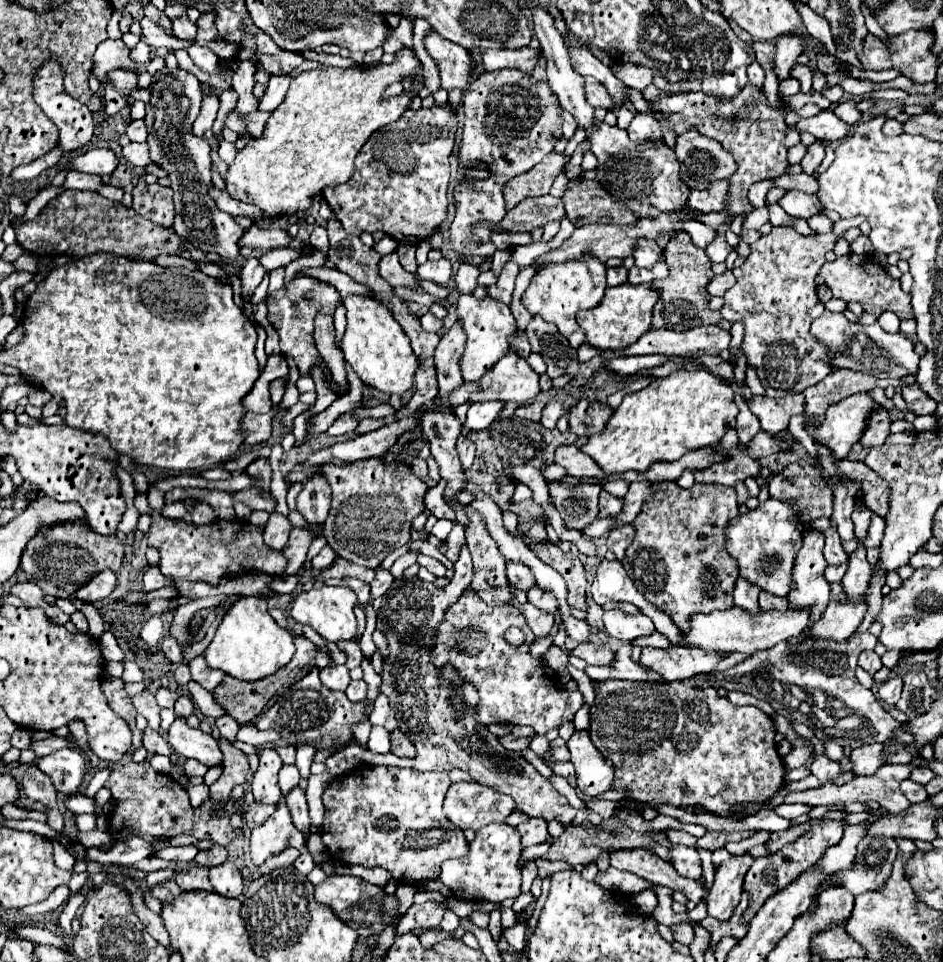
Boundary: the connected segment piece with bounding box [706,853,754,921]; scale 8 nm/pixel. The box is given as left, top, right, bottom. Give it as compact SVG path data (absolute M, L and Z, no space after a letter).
M742 853L742 855L732 855L728 861L724 861L716 869L716 879L714 879L712 891L706 897L710 917L714 917L718 921L730 919L732 911L740 903L742 881L752 863L754 863L754 857L750 853Z

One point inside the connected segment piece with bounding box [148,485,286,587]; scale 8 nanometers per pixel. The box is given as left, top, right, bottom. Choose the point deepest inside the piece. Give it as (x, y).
(225, 547)

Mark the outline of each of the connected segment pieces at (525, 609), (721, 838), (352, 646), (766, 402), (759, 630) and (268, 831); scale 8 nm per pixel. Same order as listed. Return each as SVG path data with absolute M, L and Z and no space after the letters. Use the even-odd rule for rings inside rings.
M516 599L510 602L511 605L518 608L524 617L526 617L526 623L530 625L530 629L534 631L534 635L546 635L552 625L554 625L554 617L532 607L530 603L520 604Z
M708 831L703 837L697 840L696 849L706 849L708 851L715 851L722 848L727 842L739 842L752 836L754 833L749 831L741 832L725 832L725 831Z
M338 641L336 645L346 653L346 667L348 669L354 669L354 667L360 665L360 661L363 660L364 655L362 655L360 645L356 641Z
M802 393L782 397L782 401L774 401L770 397L752 397L746 401L750 411L760 419L762 429L768 433L780 433L788 427L792 415L804 413L804 397Z
M730 607L726 611L712 611L708 615L698 613L690 617L690 629L682 633L682 641L690 647L700 647L702 651L740 651L754 653L770 649L780 641L786 641L794 635L800 635L808 625L808 611L786 609L782 613L746 613L746 609Z
M280 801L276 805L276 811L258 827L252 829L250 837L250 855L254 865L262 865L266 857L272 853L284 851L286 847L296 847L301 852L299 860L295 863L295 869L302 876L316 866L312 855L304 845L304 835L298 833L298 829L292 823L290 809L286 809L286 803Z

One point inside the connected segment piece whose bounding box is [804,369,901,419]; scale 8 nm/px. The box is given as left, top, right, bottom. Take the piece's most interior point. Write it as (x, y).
(840, 383)

